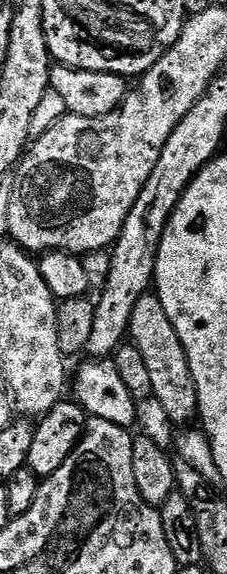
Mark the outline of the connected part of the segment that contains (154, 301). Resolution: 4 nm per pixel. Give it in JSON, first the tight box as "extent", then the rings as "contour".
{"extent":[129,294,198,424],"contour":[[[147,294],[140,298],[132,312],[129,337],[142,354],[148,365],[153,388],[153,399],[157,401],[167,418],[174,424],[186,424],[197,417],[198,390],[188,362],[188,354],[176,334],[176,326],[168,318],[168,313],[157,294]]]}

